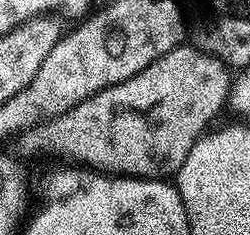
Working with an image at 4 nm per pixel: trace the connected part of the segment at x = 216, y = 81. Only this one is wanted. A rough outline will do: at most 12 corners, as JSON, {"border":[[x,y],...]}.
{"border":[[196,45],[16,136],[17,151],[165,181],[234,76]]}

